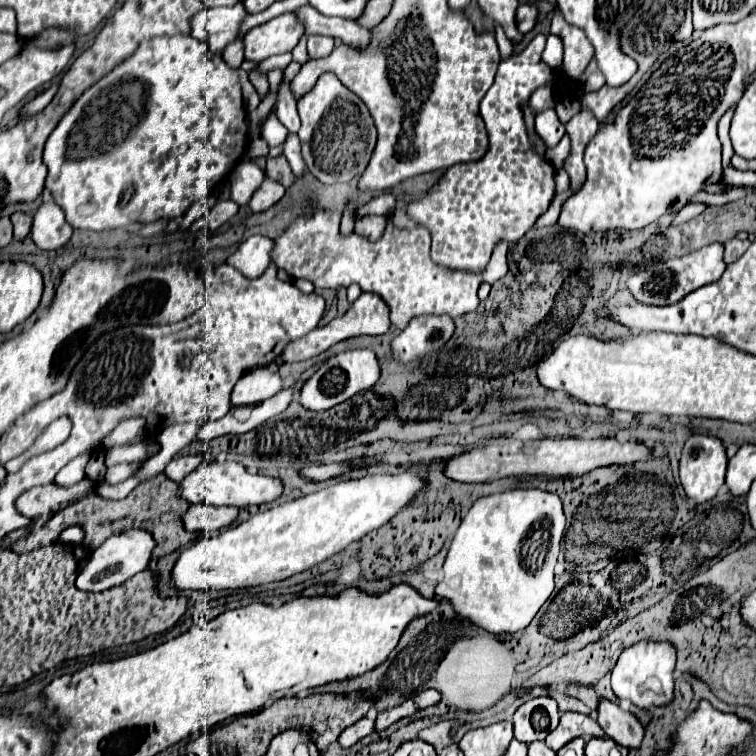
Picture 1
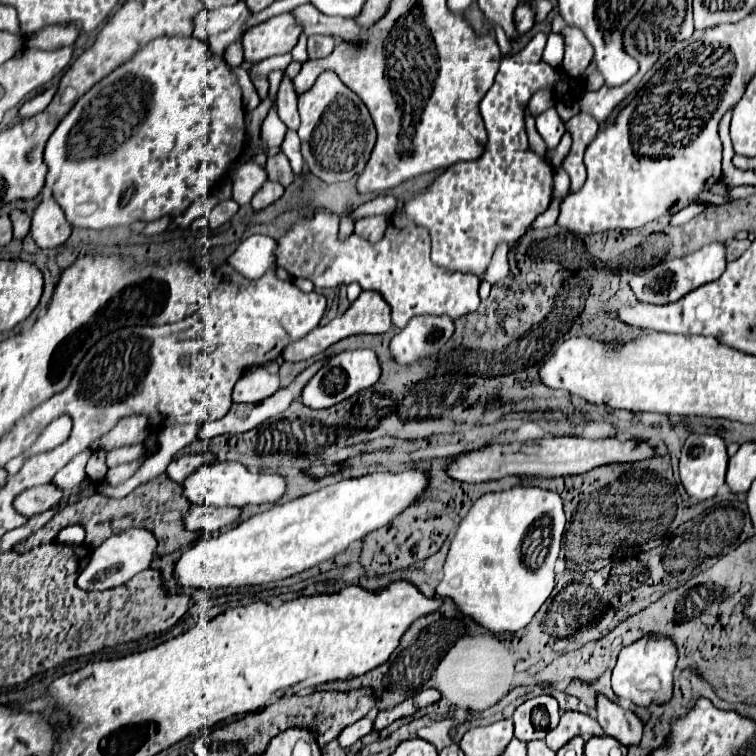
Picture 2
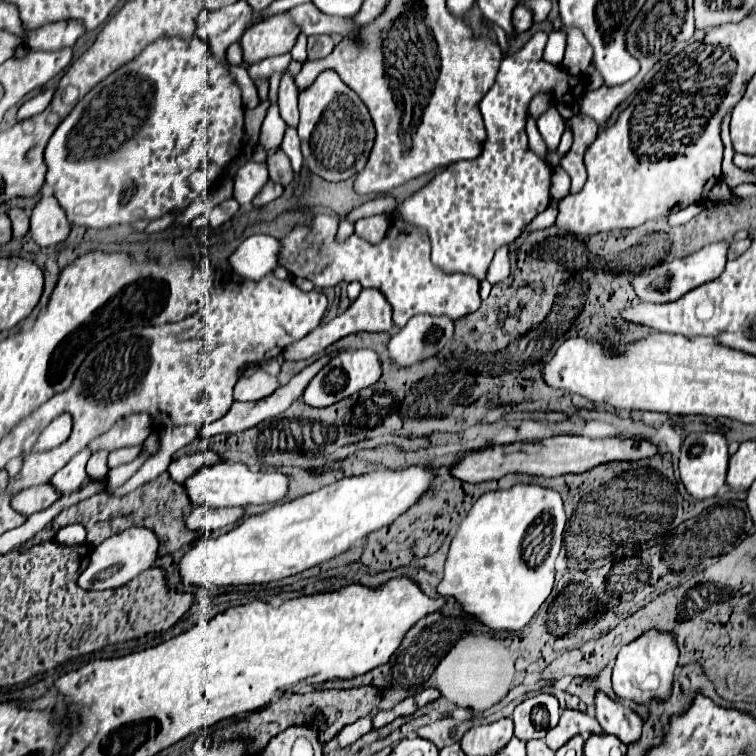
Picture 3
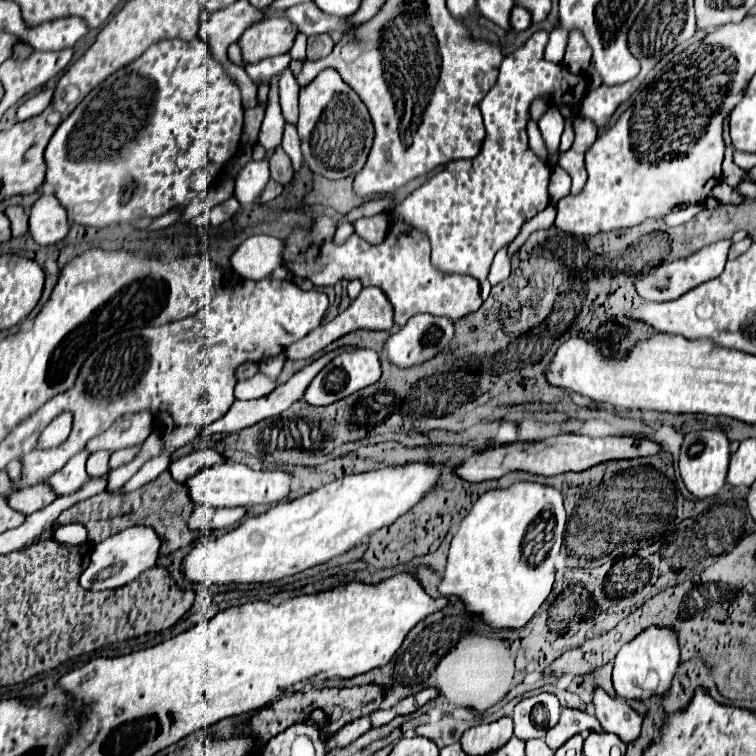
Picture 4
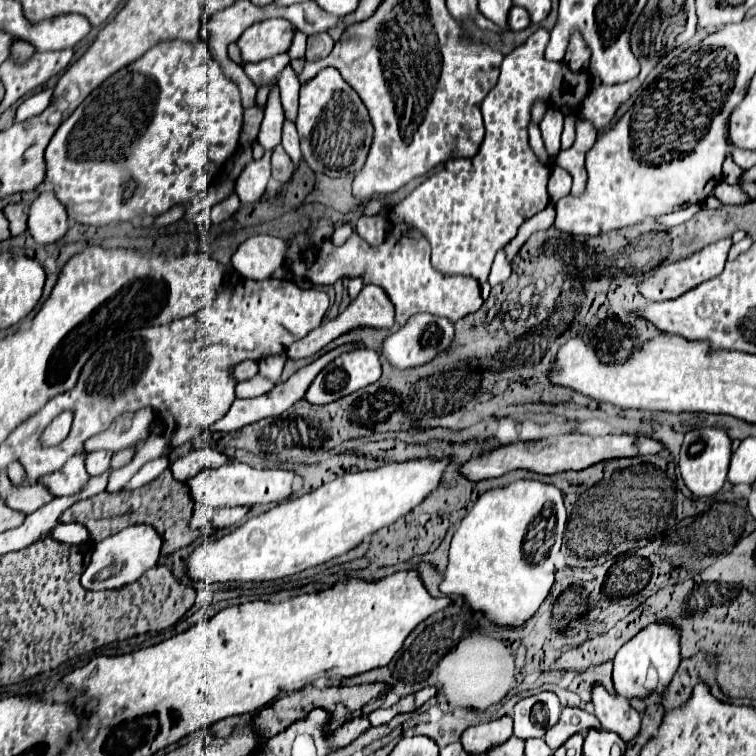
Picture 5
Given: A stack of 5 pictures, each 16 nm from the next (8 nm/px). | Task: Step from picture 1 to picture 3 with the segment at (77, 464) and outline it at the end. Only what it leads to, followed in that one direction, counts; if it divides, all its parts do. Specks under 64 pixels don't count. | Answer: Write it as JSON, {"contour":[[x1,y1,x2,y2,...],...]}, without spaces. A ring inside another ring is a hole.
{"contour":[[86,450,76,454,62,470,58,470,54,474,54,478,50,480,50,484,60,492,70,494,70,492,78,490,88,480,88,474,84,468,86,468]]}

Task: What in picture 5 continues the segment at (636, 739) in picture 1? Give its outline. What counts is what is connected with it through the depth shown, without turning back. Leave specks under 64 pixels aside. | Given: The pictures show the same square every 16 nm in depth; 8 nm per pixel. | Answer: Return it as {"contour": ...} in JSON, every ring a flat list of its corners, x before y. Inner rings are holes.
{"contour":[[594,686,592,692,594,714,600,720,602,728,608,732,616,732,624,742,634,740,640,732,640,714,628,704,626,698,618,694,608,694,602,686]]}

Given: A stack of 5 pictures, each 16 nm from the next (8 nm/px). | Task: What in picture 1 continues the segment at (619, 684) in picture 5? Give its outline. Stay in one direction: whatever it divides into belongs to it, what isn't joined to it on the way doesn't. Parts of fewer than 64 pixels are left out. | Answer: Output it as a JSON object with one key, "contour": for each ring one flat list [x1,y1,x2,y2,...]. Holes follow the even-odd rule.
{"contour":[[640,642,630,648,626,648,620,654,620,660,616,662,612,670,612,690,620,700,630,700,634,706,650,710,654,706,666,706,674,698,674,664,676,664,676,652,674,646,668,642],[648,678,658,678,662,684,662,692,650,692,644,688]]}

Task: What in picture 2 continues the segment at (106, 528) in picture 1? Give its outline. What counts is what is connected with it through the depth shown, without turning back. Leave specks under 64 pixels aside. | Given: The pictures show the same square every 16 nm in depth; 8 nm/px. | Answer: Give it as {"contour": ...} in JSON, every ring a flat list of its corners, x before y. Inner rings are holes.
{"contour":[[160,474,144,484,140,484,134,492,130,492,126,498,122,500,108,500,106,496,100,496,100,494,92,494,88,498,82,498,80,502,72,504,72,506,66,506,62,508,44,528,40,528,38,532,34,532,30,538,18,542,14,546,16,552,28,552,36,546,42,546,42,544,50,544,50,542,56,542,56,536,62,528,66,526,72,526,72,524,80,524,84,530,86,530,86,538,84,538,84,544,90,546,90,548,96,548,100,546,106,538,122,532,122,530,128,530,128,528,146,528,154,534,158,546,156,546,156,556,166,556,174,550,180,550,188,544,192,544,198,536,194,532,188,532,184,528,184,512,188,512,188,506,191,506,190,502,184,498,182,494,182,488,180,484,170,480,166,474]]}

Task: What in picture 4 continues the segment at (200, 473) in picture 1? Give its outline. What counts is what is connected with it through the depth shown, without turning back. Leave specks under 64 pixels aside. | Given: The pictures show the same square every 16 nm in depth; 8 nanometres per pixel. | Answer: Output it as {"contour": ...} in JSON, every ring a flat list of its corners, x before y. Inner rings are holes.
{"contour":[[224,462,212,468,202,468,196,476,188,478,184,486,194,504,204,504,212,508,224,506,252,506,252,504,276,504,290,492,292,474,280,470,252,470,246,464]]}

